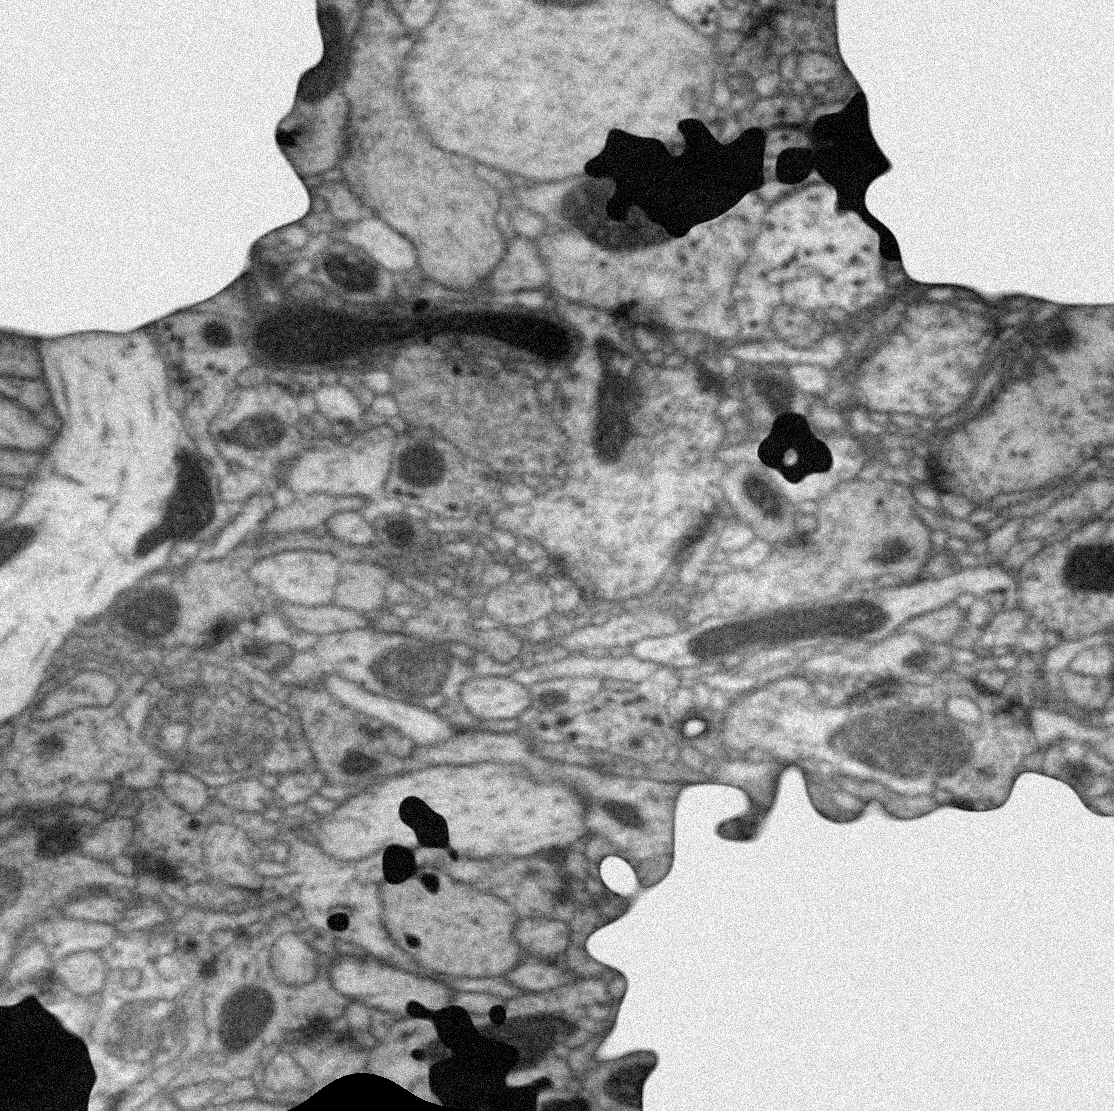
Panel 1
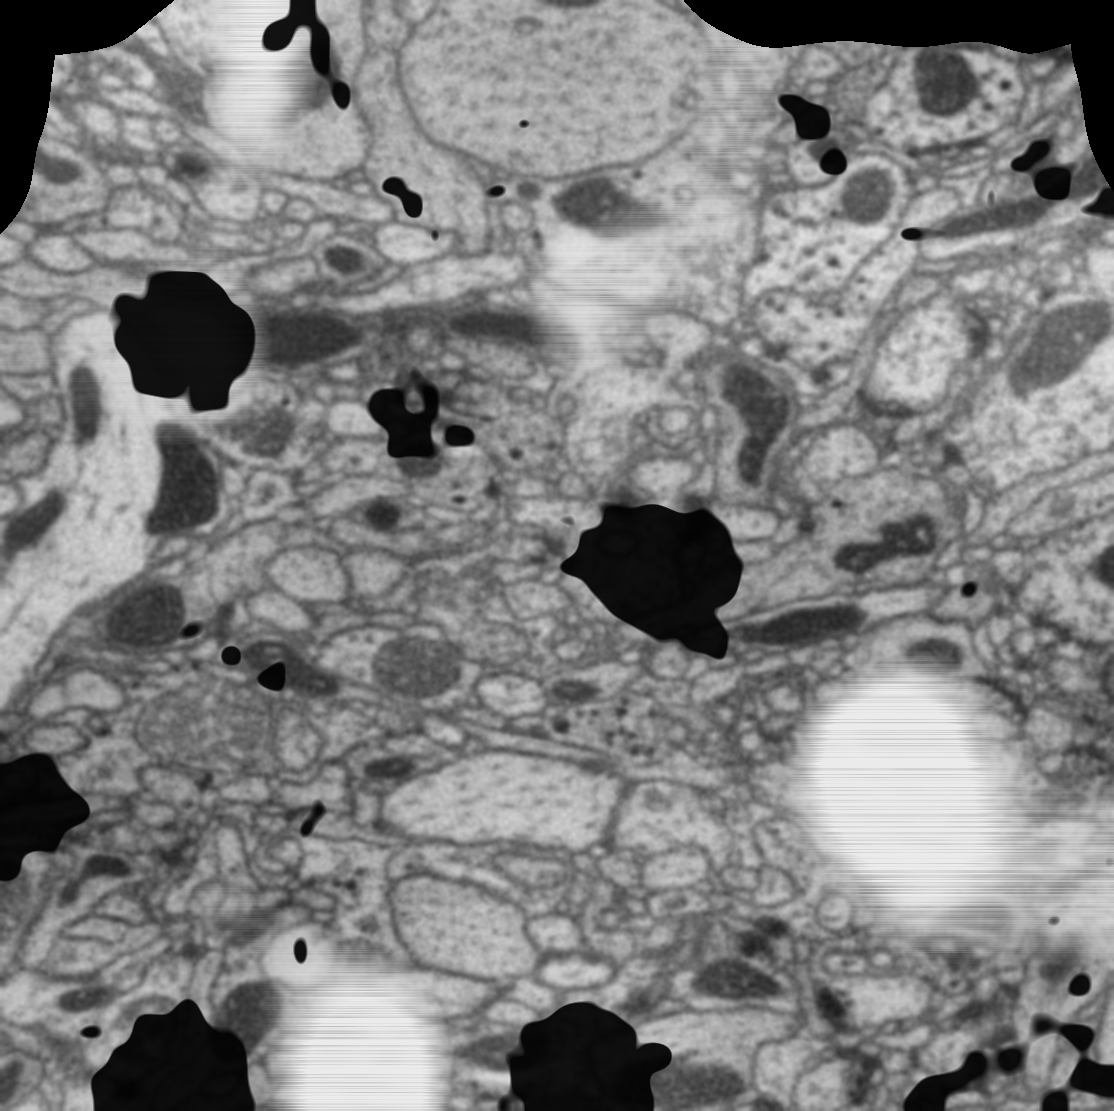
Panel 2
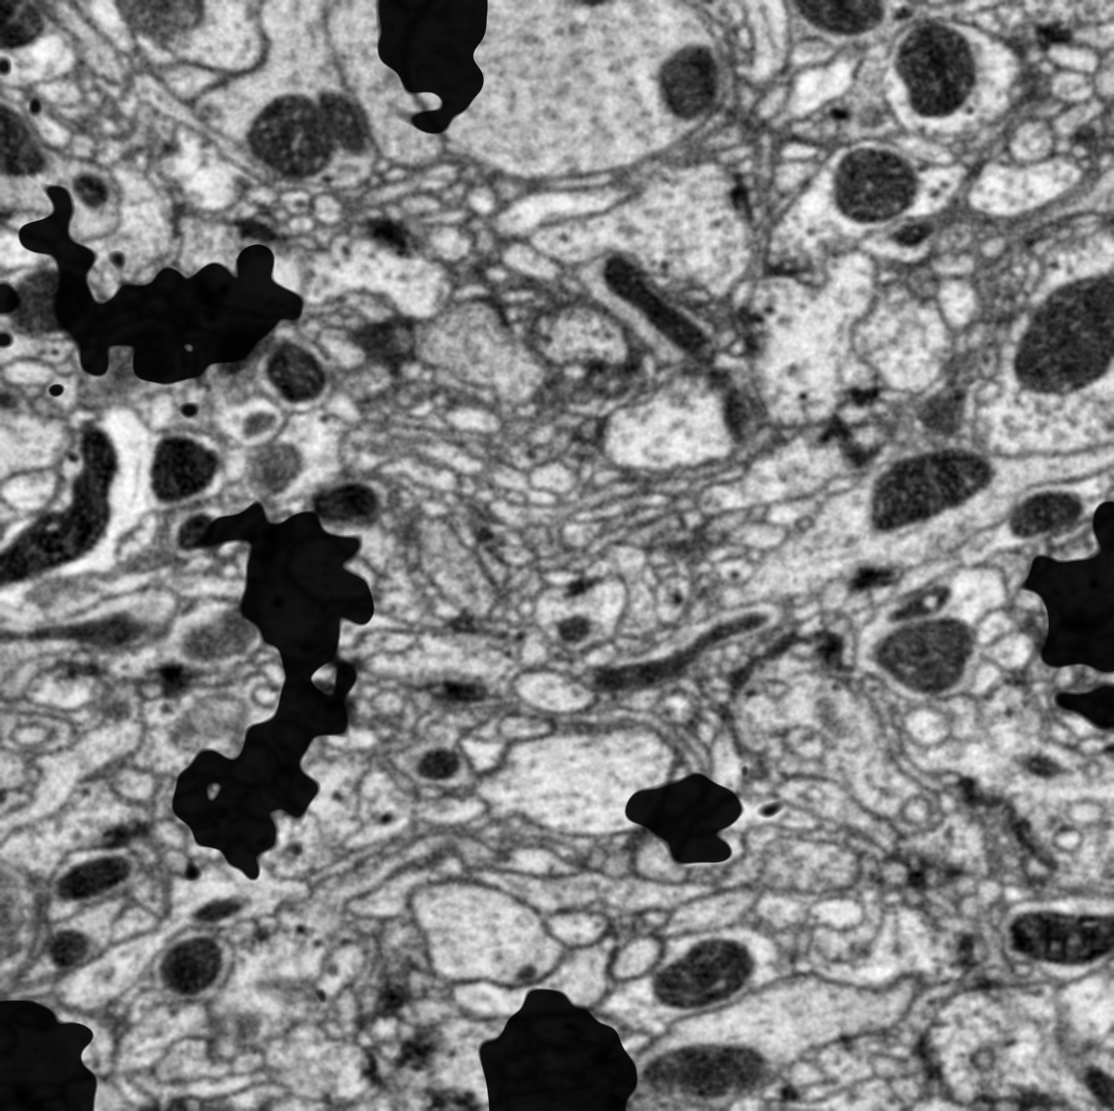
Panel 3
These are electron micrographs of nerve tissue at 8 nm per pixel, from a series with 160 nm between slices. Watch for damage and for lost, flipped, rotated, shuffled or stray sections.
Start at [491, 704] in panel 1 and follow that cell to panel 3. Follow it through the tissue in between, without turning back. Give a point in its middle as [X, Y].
[554, 693]

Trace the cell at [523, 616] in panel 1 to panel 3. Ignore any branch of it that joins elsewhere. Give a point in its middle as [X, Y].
[577, 617]

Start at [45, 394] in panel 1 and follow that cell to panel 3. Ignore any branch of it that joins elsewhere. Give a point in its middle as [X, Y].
[24, 373]

